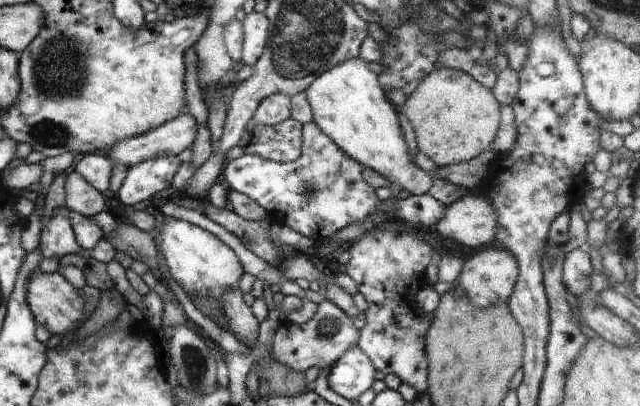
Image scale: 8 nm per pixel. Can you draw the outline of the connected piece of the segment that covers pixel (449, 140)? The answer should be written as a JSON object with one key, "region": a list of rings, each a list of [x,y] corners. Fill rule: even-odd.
{"region":[[[441,67],[426,75],[420,86],[407,97],[401,112],[407,116],[416,133],[419,150],[430,157],[436,166],[469,161],[485,149],[492,149],[492,141],[499,129],[500,103],[491,89],[480,84],[474,77],[454,68]]]}

